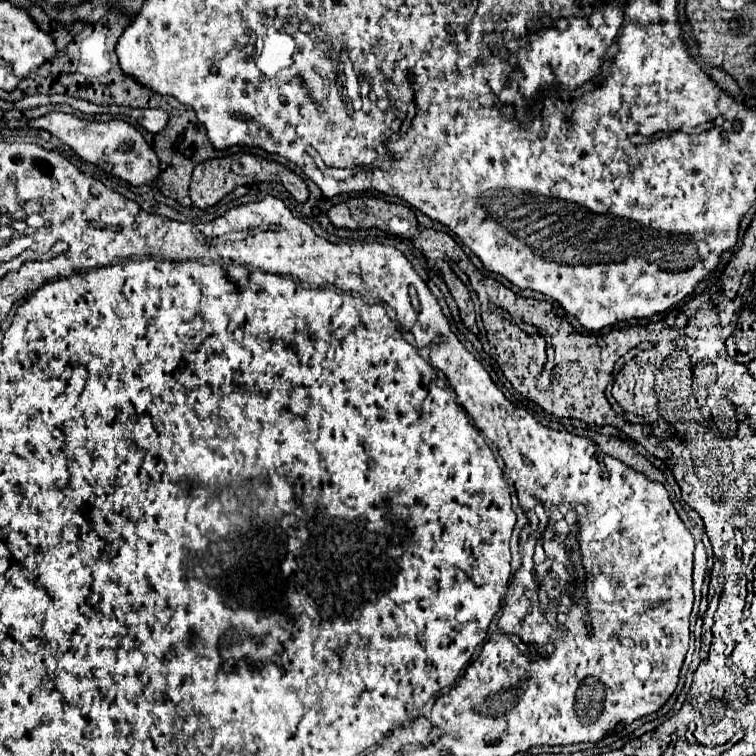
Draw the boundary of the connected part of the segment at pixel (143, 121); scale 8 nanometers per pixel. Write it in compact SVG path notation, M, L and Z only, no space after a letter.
M126 108L126 116L132 116L148 132L160 132L168 122L168 112L160 108L146 108L146 110Z

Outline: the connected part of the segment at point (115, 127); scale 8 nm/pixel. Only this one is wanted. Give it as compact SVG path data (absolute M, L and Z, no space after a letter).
M50 112L50 114L42 116L42 118L28 120L28 126L48 130L50 134L58 136L66 146L70 146L82 160L100 166L102 170L126 180L132 186L150 184L160 174L160 162L158 162L156 152L142 138L138 128L134 128L132 124L128 124L124 120L90 122L90 120L80 120L80 118L72 116L72 114Z

